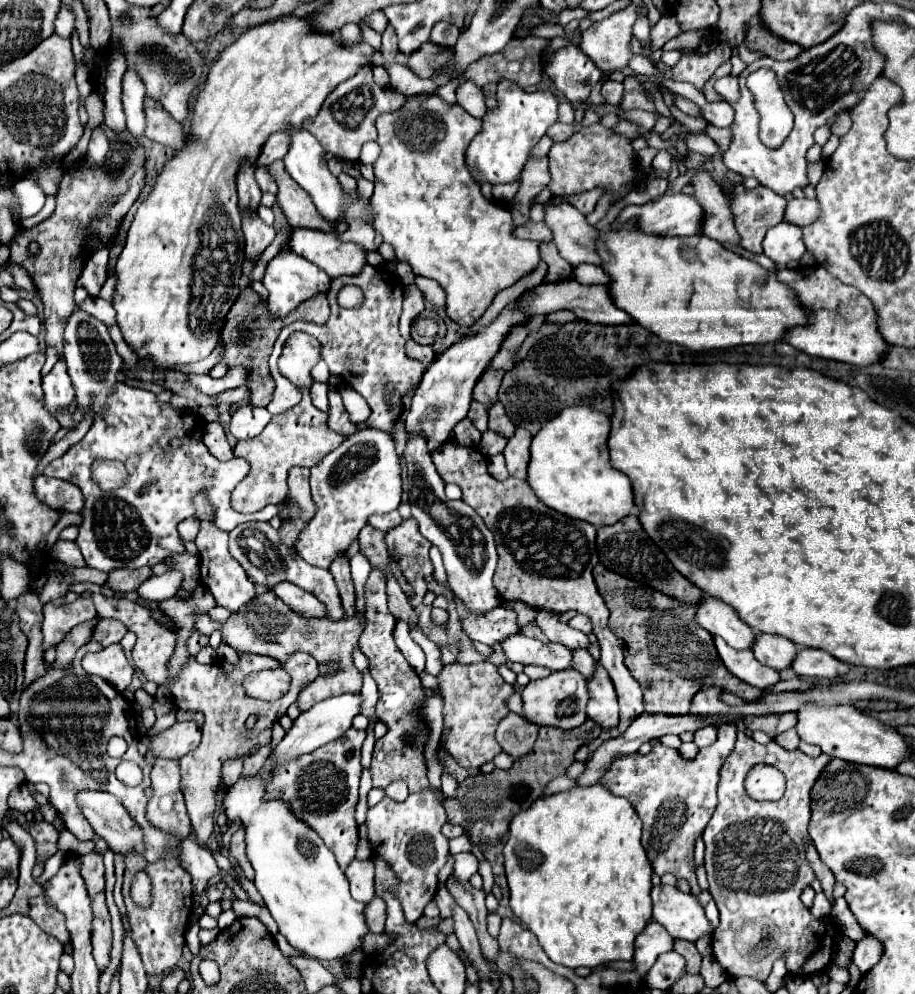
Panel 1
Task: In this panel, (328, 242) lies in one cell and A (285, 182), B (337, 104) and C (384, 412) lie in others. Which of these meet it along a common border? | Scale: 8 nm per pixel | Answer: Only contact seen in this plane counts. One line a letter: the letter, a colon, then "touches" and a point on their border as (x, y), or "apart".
A: touches (313, 229)
B: apart
C: touches (350, 274)

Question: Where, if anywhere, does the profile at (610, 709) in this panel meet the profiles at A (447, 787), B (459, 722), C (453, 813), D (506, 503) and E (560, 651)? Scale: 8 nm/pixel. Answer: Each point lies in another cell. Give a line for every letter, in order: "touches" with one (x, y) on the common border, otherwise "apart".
A: apart
B: apart
C: touches (595, 723)
D: touches (614, 691)
E: apart

